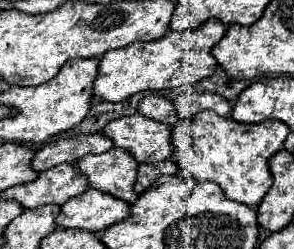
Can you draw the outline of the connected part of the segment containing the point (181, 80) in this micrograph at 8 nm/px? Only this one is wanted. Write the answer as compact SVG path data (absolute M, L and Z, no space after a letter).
M209 20L199 26L199 30L169 32L147 44L131 44L121 50L109 50L101 58L97 78L93 82L93 96L105 102L121 102L143 90L167 90L195 84L213 74L217 60L211 56L211 48L223 38L223 34L225 26L219 20Z

